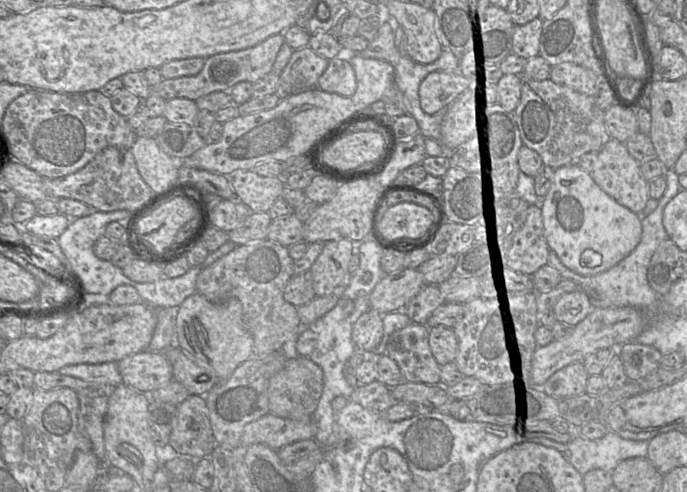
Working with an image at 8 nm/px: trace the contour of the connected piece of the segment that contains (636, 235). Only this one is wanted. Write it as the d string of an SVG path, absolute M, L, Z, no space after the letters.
M578 164L555 169L551 187L542 198L541 212L550 249L565 266L582 275L596 275L614 267L637 247L642 235L642 218L604 192Z

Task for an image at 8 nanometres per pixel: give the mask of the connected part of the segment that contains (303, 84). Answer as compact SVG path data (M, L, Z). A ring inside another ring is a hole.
M309 46L294 50L279 77L276 95L284 99L290 95L317 88L329 60L317 55Z

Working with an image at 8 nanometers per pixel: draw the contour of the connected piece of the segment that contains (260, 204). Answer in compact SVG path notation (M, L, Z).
M235 170L227 176L237 196L251 213L268 212L284 187L281 176L265 177L252 170Z

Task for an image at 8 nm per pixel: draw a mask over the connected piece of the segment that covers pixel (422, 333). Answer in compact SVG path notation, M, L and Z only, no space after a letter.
M411 323L393 332L386 354L397 364L403 381L439 384L441 366L432 355L426 325Z

